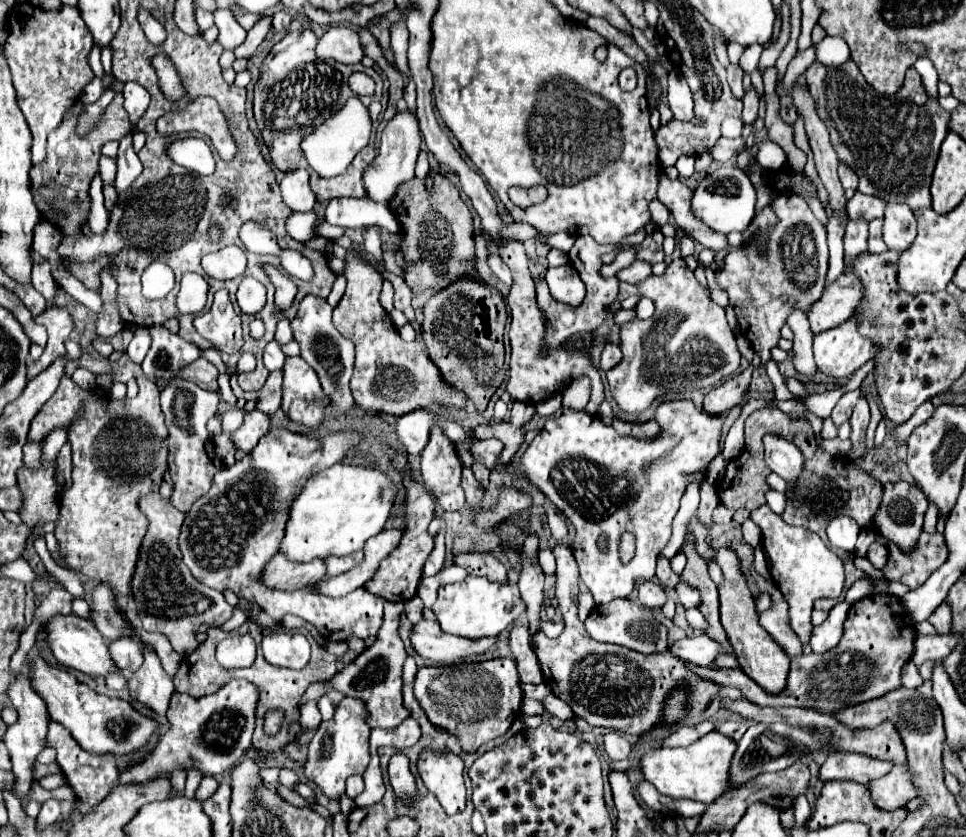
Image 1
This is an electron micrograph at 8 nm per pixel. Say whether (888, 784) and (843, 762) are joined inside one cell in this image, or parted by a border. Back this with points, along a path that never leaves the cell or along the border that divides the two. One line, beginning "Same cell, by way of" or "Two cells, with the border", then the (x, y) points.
Two cells, with the border (866, 784), (868, 782), (873, 782), (875, 779), (880, 779), (881, 777), (883, 777), (883, 775), (888, 775), (889, 771), (892, 771), (894, 766)

